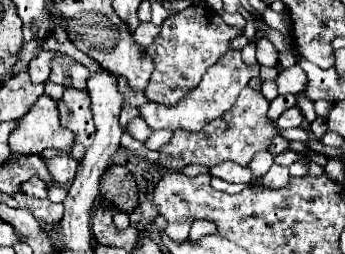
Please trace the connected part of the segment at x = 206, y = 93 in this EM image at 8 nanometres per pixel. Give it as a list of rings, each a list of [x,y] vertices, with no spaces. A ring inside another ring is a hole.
[[[229,50],[227,54],[223,54],[213,68],[207,70],[205,78],[201,80],[201,84],[191,90],[177,106],[163,106],[157,102],[147,102],[143,106],[139,106],[139,114],[145,120],[145,124],[153,130],[175,130],[175,128],[185,128],[185,130],[201,130],[207,122],[219,118],[223,112],[227,112],[233,104],[235,104],[235,96],[241,92],[241,88],[247,86],[249,78],[259,74],[259,66],[249,66],[243,62],[241,52],[239,50]]]

